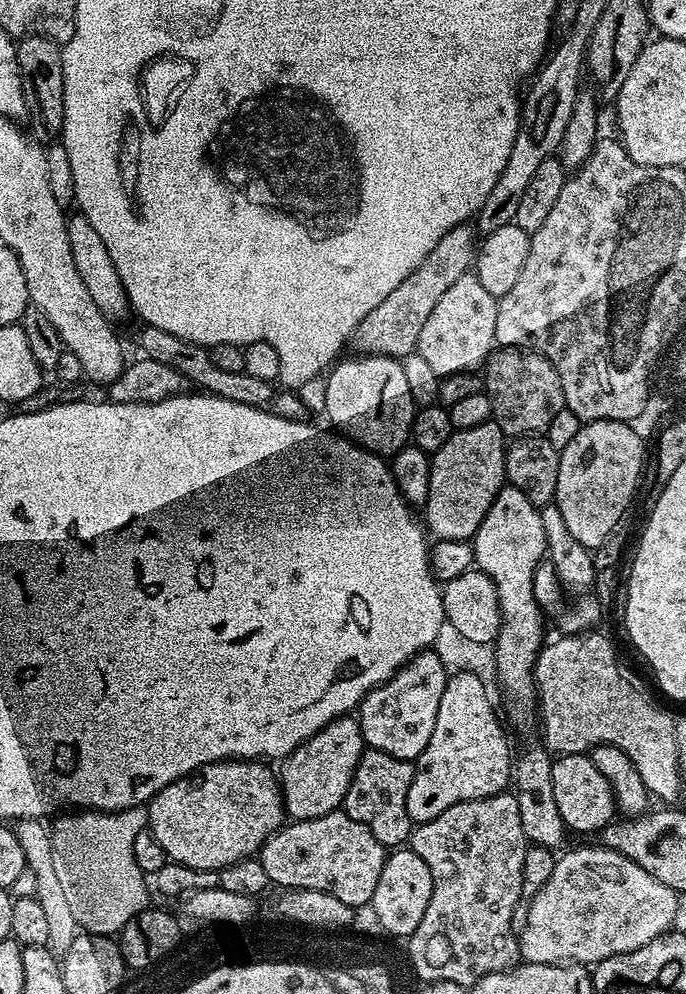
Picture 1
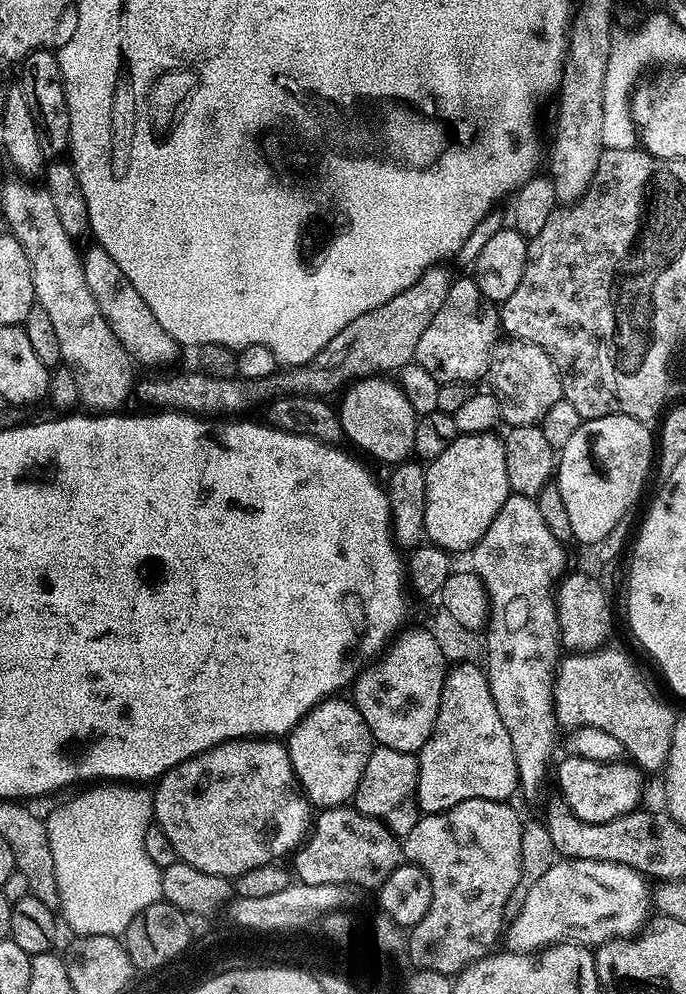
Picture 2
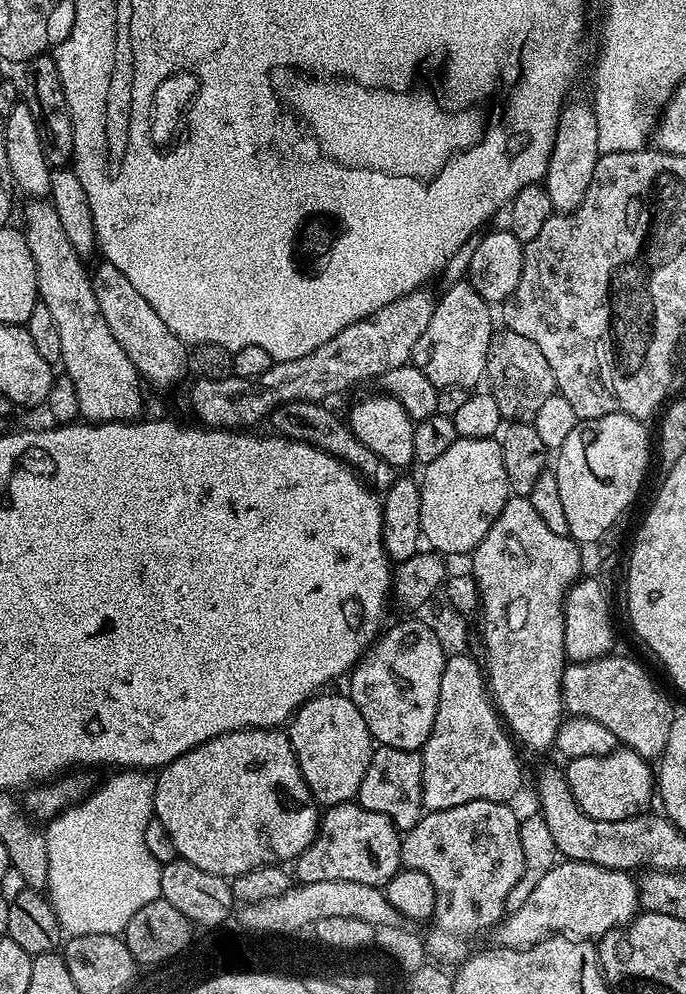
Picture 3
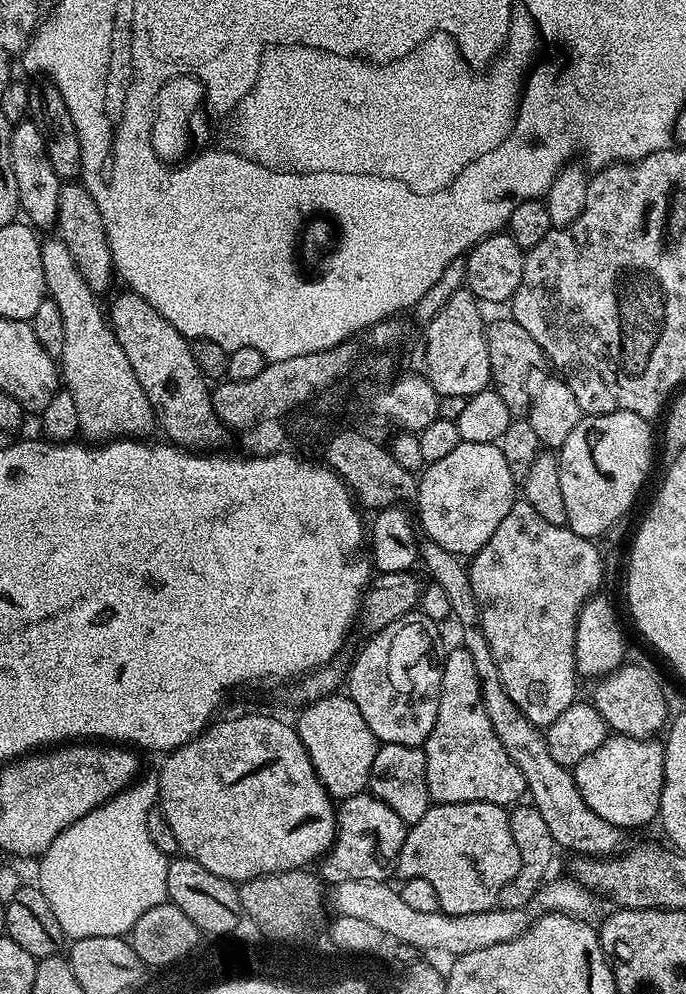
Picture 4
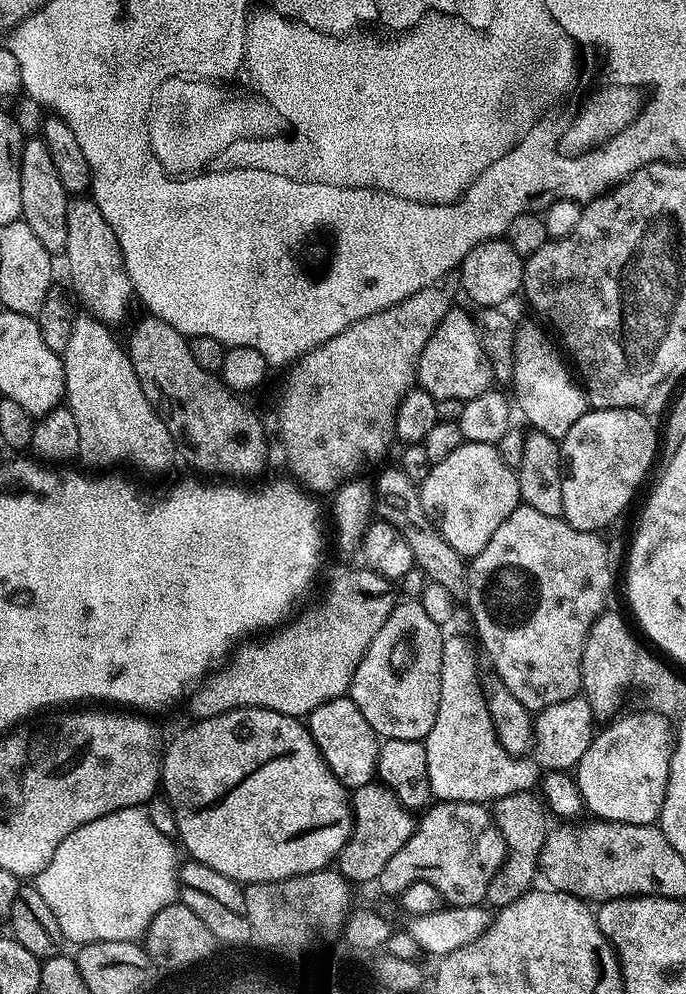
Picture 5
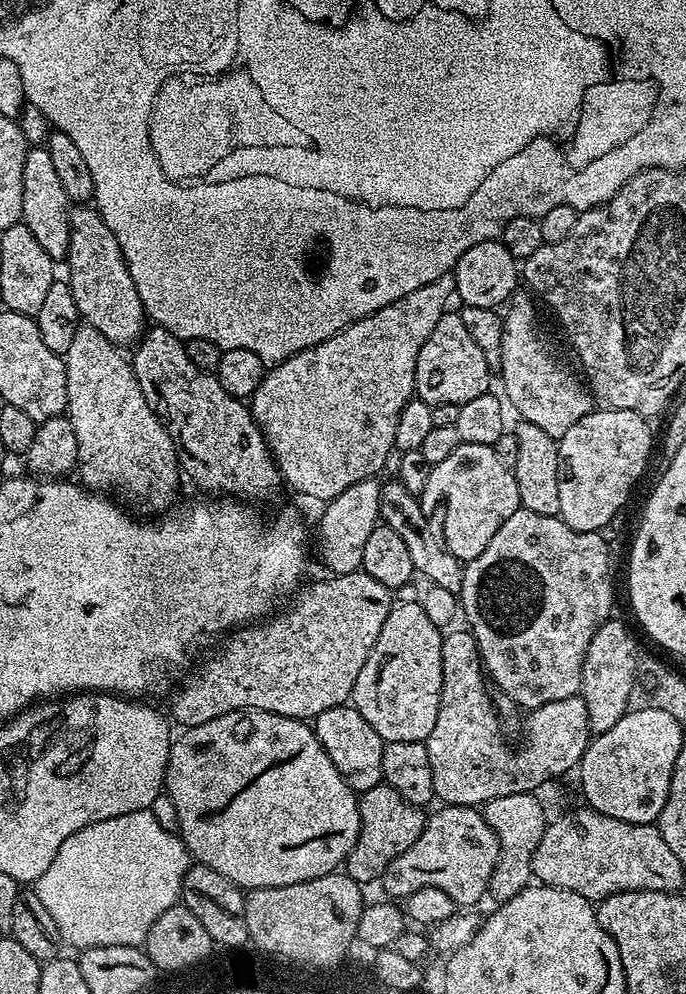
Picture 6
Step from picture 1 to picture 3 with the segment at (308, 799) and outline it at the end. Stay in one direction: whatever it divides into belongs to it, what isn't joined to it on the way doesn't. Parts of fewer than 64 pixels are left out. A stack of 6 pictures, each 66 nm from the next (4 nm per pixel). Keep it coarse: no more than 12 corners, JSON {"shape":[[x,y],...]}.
{"shape":[[352,697],[287,725],[317,805],[356,800],[374,741]]}

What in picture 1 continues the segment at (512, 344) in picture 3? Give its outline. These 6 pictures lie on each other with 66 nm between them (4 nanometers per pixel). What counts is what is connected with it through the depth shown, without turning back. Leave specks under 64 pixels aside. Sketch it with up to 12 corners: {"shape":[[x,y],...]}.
{"shape":[[497,347],[482,369],[505,437],[547,433],[566,407],[540,352]]}

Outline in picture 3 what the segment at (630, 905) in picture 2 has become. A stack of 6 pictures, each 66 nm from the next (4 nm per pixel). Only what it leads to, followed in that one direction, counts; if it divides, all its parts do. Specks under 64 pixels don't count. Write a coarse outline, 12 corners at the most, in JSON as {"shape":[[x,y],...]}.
{"shape":[[564,860],[494,929],[502,948],[599,938],[640,908],[629,873]]}

